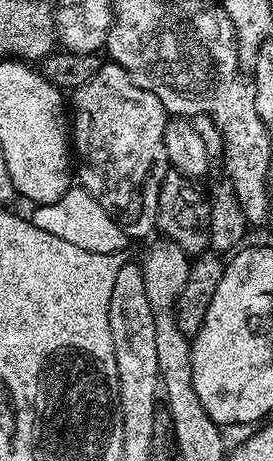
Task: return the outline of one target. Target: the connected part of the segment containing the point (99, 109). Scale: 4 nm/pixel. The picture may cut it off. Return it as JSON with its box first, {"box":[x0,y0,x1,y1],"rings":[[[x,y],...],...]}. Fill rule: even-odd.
{"box":[72,62,168,238],"rings":[[[113,62],[103,63],[102,68],[96,70],[94,77],[88,82],[84,82],[84,86],[73,89],[72,96],[74,96],[74,118],[72,114],[72,148],[75,153],[78,151],[78,160],[76,156],[77,183],[85,188],[88,194],[96,198],[96,202],[98,202],[110,216],[118,221],[120,227],[123,228],[130,238],[146,236],[150,231],[153,233],[158,218],[160,186],[162,185],[162,179],[164,179],[168,171],[168,161],[166,158],[166,151],[164,150],[164,130],[166,129],[166,121],[168,119],[166,107],[160,102],[160,98],[156,98],[156,94],[144,90],[120,65]]]}

